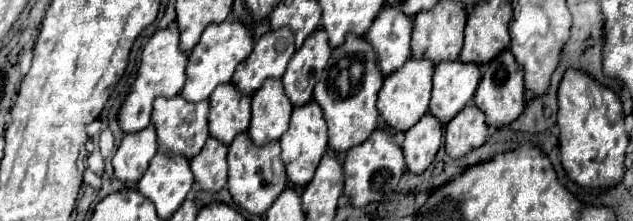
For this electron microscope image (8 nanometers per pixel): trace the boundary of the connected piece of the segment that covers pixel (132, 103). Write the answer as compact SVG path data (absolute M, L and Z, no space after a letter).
M169 26L165 30L157 30L149 38L145 48L143 48L141 64L139 64L139 70L137 70L137 78L135 78L125 102L121 104L121 108L117 112L119 128L125 134L141 132L141 130L145 130L149 126L153 100L157 96L173 98L173 96L177 96L181 92L181 88L185 84L185 66L187 66L187 56L179 48L179 30L177 30L177 26Z

